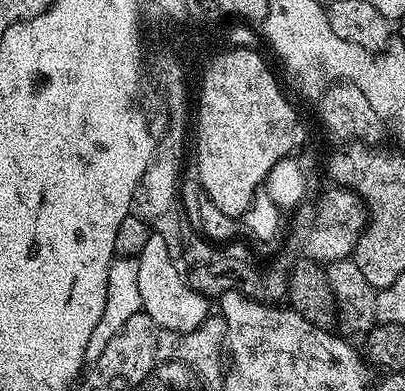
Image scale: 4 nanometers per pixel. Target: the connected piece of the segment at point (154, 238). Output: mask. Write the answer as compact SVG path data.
M152 234L150 241L146 241L146 245L142 248L142 253L136 256L136 260L138 261L138 294L142 297L140 309L143 314L150 317L150 321L154 321L162 328L170 329L171 332L193 332L210 318L209 300L188 284L182 271L180 275L179 269L176 268L177 260L170 253L170 249L166 249L166 241L162 241L162 237Z

